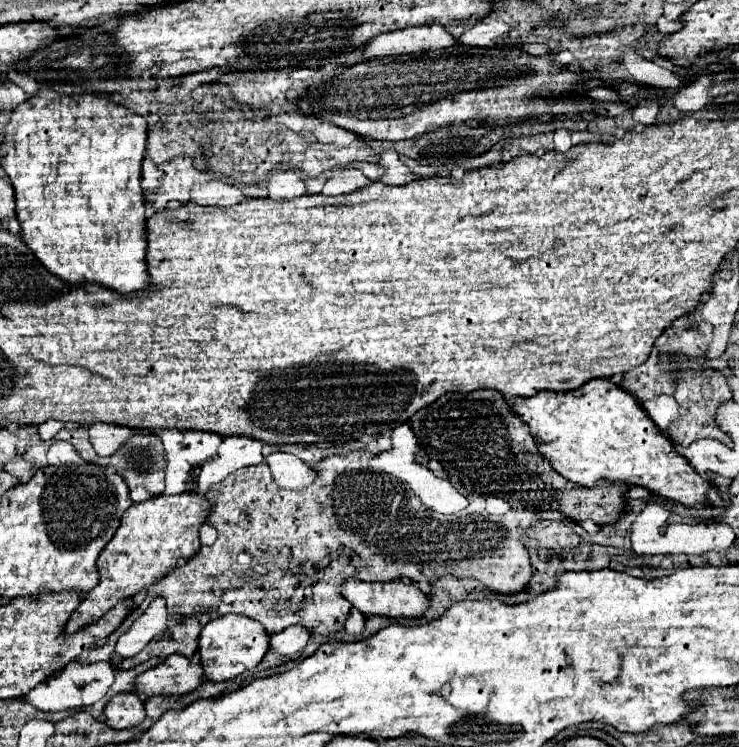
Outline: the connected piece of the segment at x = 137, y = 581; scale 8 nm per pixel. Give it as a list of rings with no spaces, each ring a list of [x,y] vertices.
[[[191,492],[175,496],[161,494],[127,508],[121,526],[97,558],[99,584],[87,592],[77,610],[67,620],[63,632],[73,634],[97,622],[115,604],[133,598],[141,590],[147,590],[151,584],[173,572],[181,560],[189,560],[201,548],[199,528],[207,520],[209,510],[211,504],[203,496]]]

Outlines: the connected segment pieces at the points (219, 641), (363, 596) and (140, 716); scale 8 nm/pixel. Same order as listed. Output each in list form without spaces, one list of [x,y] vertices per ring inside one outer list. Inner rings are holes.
[[[227,614],[223,618],[211,620],[199,636],[199,664],[209,682],[223,682],[243,674],[245,670],[253,670],[269,648],[269,634],[261,624],[247,616]]]
[[[347,580],[341,586],[341,594],[365,616],[391,616],[391,618],[421,618],[429,608],[429,596],[423,594],[415,584],[407,580],[395,582],[361,582],[361,580]]]
[[[135,692],[119,694],[105,706],[105,716],[107,716],[107,724],[115,730],[135,728],[145,720],[143,700]]]

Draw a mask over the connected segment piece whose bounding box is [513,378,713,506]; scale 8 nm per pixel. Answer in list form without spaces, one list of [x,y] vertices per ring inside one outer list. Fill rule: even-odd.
[[[595,378],[569,392],[537,392],[529,398],[517,398],[513,412],[529,424],[553,468],[571,482],[595,488],[599,480],[643,486],[671,502],[683,506],[709,504],[707,490],[713,488],[673,446],[673,442],[653,424],[637,396],[611,384],[607,378]]]

